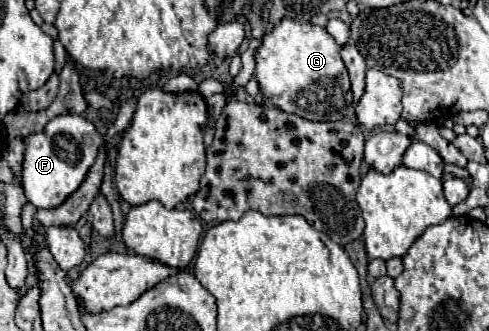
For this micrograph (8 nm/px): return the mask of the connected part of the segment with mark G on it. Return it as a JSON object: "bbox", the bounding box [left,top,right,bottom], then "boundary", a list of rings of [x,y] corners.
{"bbox":[254,18,352,122],"boundary":[[[282,18],[272,32],[262,36],[256,50],[254,78],[260,84],[260,92],[288,114],[296,114],[312,122],[352,120],[350,78],[340,58],[340,46],[326,28]]]}

